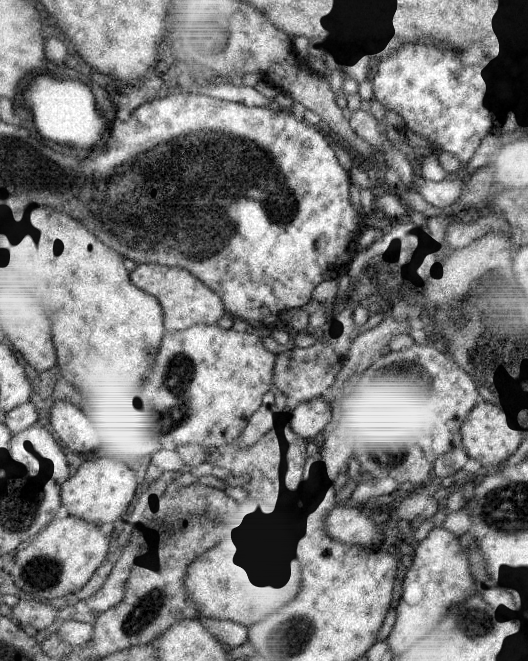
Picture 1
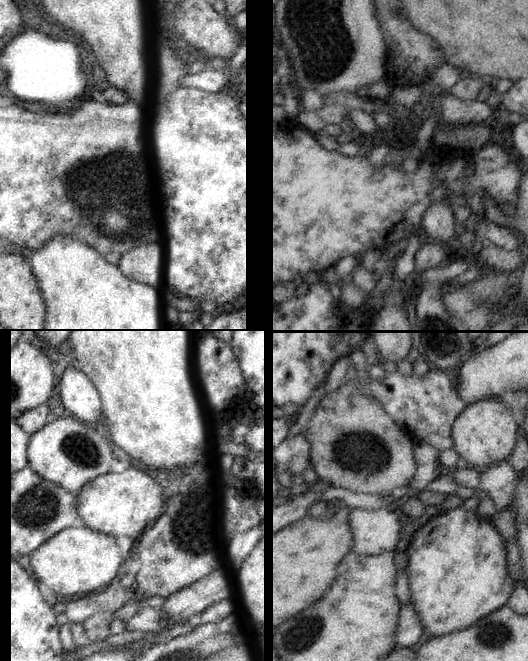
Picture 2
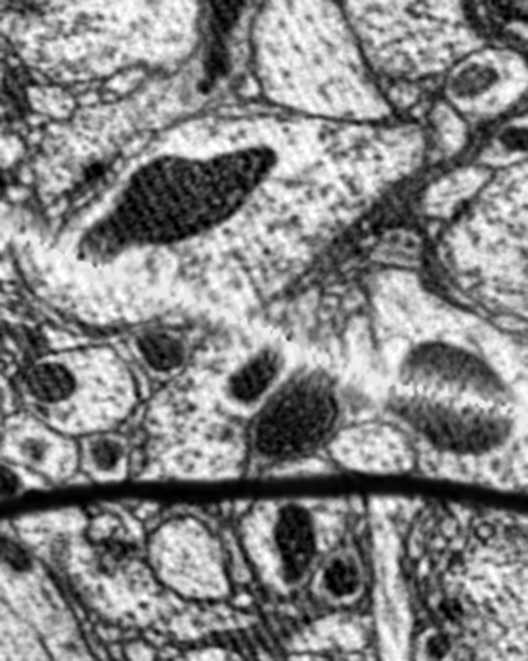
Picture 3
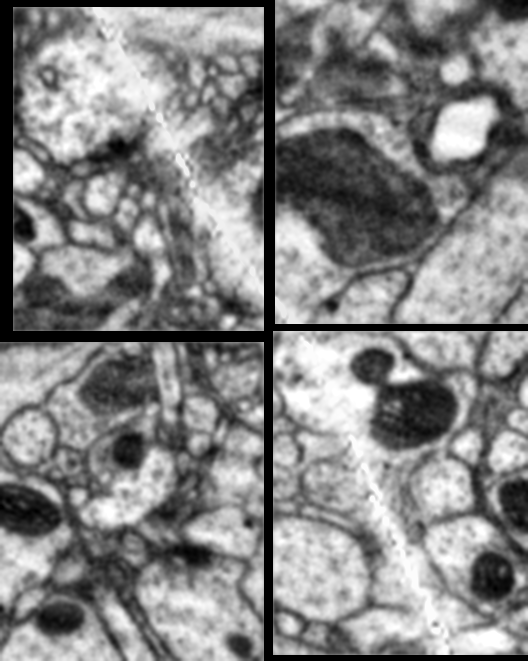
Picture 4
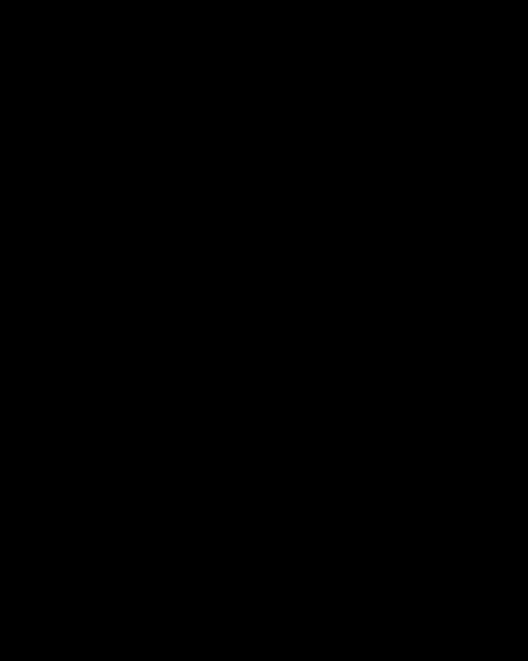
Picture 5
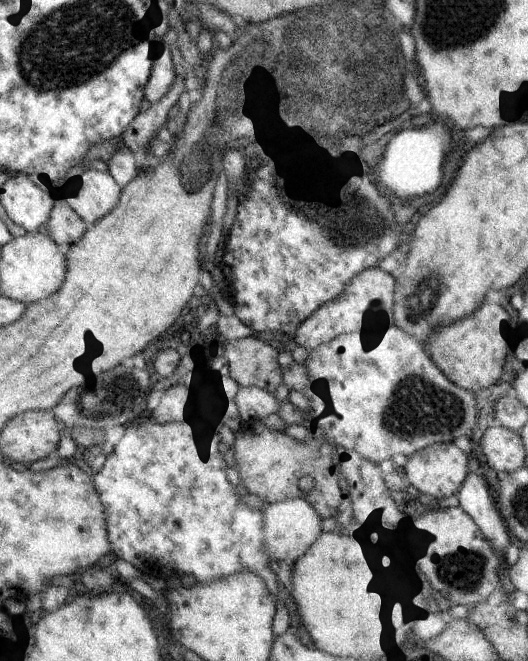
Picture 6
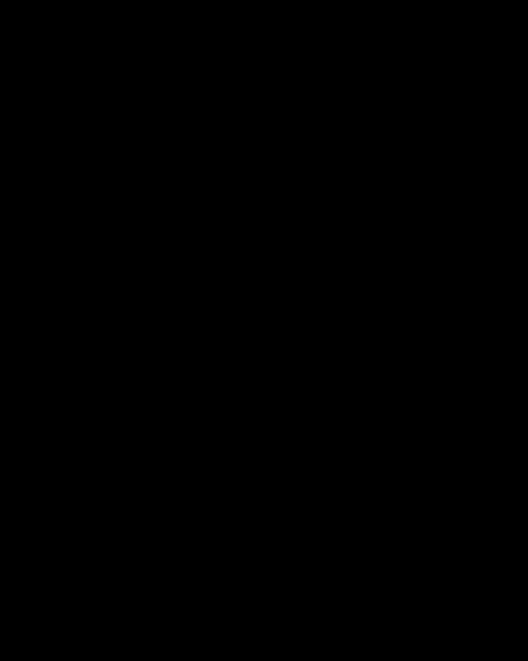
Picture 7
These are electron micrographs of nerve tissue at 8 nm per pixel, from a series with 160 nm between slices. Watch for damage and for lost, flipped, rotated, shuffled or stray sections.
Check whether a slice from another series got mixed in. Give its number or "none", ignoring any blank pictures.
3

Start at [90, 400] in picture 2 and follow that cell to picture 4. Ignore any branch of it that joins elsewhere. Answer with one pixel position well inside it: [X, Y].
[467, 445]

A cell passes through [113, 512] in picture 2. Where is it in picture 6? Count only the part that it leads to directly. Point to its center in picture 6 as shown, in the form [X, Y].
[439, 471]

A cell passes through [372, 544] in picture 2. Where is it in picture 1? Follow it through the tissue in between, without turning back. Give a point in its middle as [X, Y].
[348, 526]

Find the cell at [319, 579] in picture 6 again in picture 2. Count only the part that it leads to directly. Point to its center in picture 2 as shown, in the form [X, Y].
[283, 574]

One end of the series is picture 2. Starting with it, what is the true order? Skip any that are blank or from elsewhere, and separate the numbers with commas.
2, 1, 4, 6

